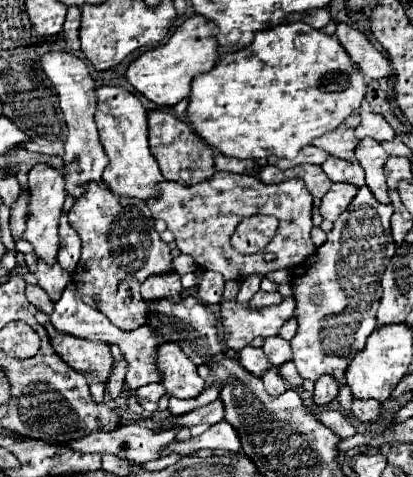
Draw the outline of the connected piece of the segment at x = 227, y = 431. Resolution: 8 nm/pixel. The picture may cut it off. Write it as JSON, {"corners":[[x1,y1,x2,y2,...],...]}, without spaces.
{"corners":[[220,421,220,423,212,425,206,433,202,433,198,437,190,437,188,441,174,439,170,445,166,445,160,451,160,457,172,455,172,453,188,457,188,455,194,455,200,449,214,449,214,451,216,449,228,449,228,451,238,451,240,449,240,439,238,439,234,427,228,421]]}

